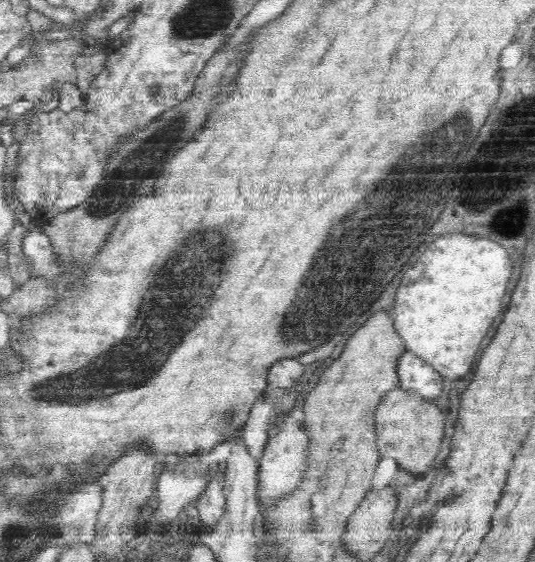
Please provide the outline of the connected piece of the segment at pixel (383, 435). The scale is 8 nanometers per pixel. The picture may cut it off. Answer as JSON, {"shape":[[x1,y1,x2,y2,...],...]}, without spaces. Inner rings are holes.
{"shape":[[399,386,385,393,379,404,376,404,376,410,373,421,379,456,393,458,397,466,405,472,411,474,427,472,441,452,441,442,445,436,445,414,433,401]]}

